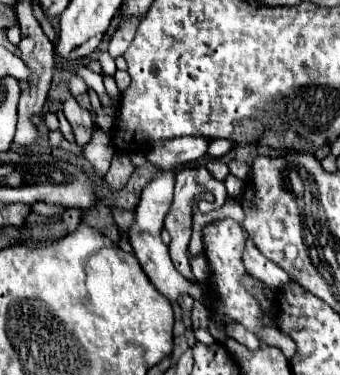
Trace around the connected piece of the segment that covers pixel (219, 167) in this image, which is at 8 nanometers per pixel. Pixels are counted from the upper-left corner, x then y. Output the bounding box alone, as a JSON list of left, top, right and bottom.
[204,159,228,181]

